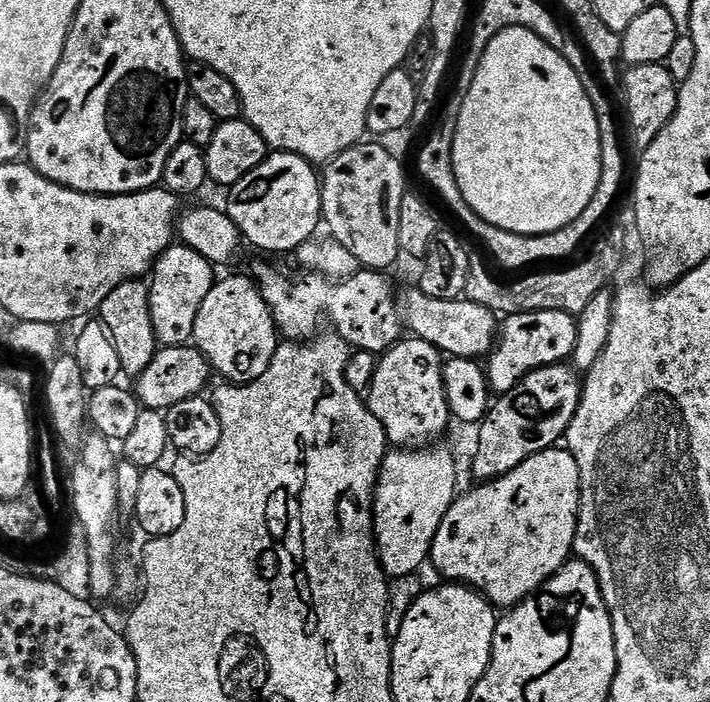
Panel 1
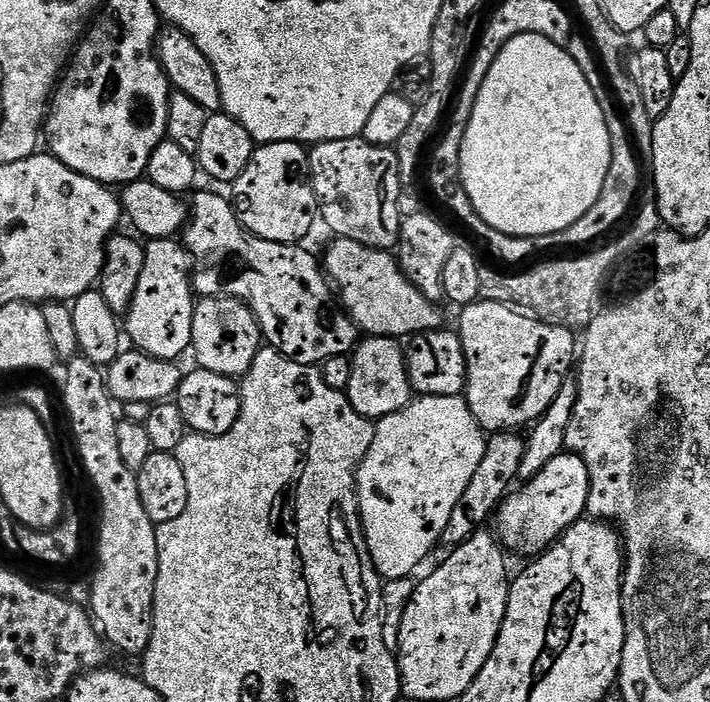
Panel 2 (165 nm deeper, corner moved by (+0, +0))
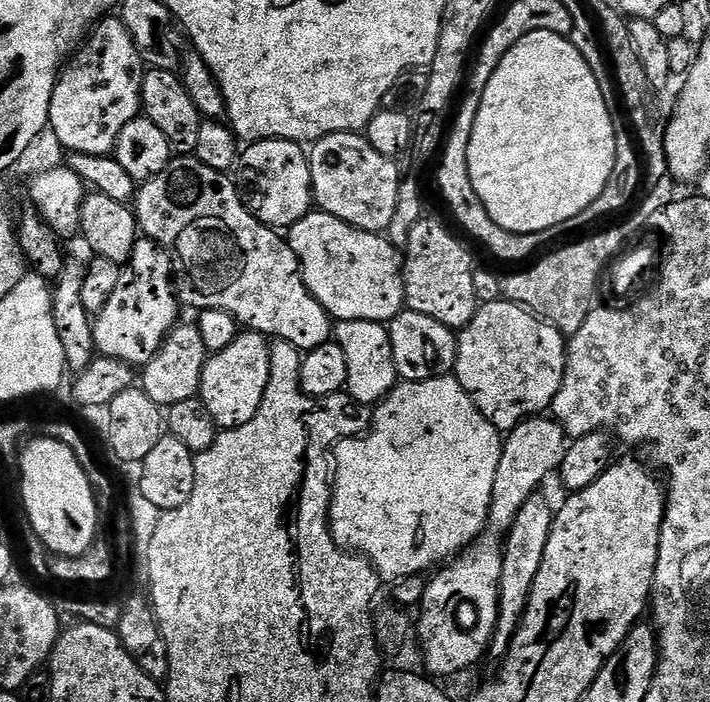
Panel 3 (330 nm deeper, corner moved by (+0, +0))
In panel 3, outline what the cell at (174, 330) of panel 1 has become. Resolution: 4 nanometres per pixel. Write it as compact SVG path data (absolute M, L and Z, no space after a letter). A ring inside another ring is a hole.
M147 238L137 239L132 256L123 265L118 287L110 294L110 302L95 313L92 334L97 353L133 366L149 364L165 347L168 333L178 323L176 308L171 256L161 244Z

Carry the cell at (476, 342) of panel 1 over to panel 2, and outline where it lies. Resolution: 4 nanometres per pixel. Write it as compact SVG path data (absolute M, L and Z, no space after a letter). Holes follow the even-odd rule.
M353 240L331 241L328 253L322 256L322 267L348 317L356 324L361 333L374 336L387 336L389 338L411 338L418 332L434 332L441 327L444 316L439 312L437 305L427 300L413 285L404 277L400 268L399 259L391 251L373 250L362 246L362 242Z

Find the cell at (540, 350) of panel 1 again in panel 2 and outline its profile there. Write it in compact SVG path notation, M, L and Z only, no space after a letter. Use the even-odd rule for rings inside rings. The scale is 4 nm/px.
M478 299L476 303L463 305L459 312L458 335L466 358L466 386L463 397L480 427L485 433L495 434L524 430L535 424L544 415L550 402L558 398L562 382L566 382L573 375L574 365L578 360L577 333L570 328L537 320L535 316L514 310L512 305L502 302Z

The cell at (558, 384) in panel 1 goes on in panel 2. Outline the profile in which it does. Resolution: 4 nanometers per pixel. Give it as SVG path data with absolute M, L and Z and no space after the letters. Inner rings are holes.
M511 432L495 433L487 441L487 453L483 456L478 470L470 478L470 482L467 483L467 488L463 491L453 514L450 514L446 529L443 531L441 543L448 548L456 547L479 531L481 526L485 525L482 523L493 517L504 497L509 493L512 480L515 481L519 477L522 454L526 446L525 439L519 433Z

